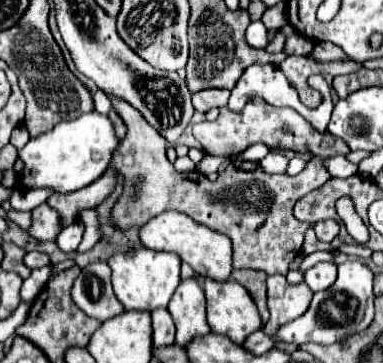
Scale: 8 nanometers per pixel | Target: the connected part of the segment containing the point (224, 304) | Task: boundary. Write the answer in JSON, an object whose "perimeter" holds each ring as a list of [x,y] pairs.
{"perimeter":[[[205,277],[203,289],[207,295],[207,323],[213,333],[227,335],[233,343],[241,343],[249,333],[261,329],[261,317],[257,313],[257,307],[253,305],[253,299],[249,297],[249,293],[245,293],[245,287],[237,285],[235,281],[219,283]]]}

